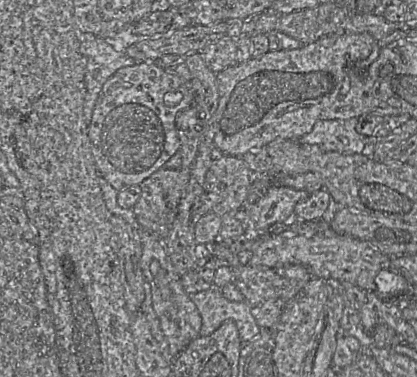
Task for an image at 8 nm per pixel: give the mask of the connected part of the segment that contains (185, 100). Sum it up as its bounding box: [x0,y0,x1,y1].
[91,64,193,191]

